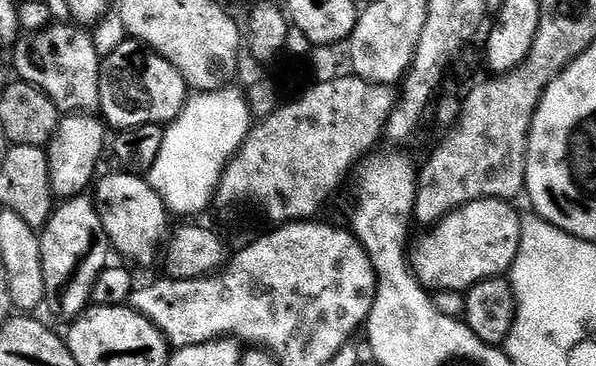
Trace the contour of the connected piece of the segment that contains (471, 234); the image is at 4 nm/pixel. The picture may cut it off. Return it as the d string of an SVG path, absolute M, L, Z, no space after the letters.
M475 199L439 220L416 247L410 259L414 274L425 288L467 292L469 287L511 272L520 239L520 215L511 202L502 199Z

